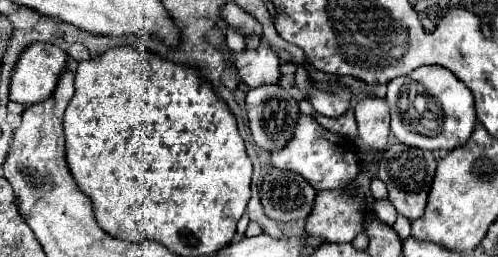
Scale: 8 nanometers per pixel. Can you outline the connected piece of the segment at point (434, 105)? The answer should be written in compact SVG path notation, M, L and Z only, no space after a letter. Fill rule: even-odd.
M419 67L407 77L395 77L387 85L387 103L391 109L391 133L405 145L425 151L449 153L463 147L475 131L475 99L463 81L443 67ZM423 97L423 103L415 109L415 99Z

